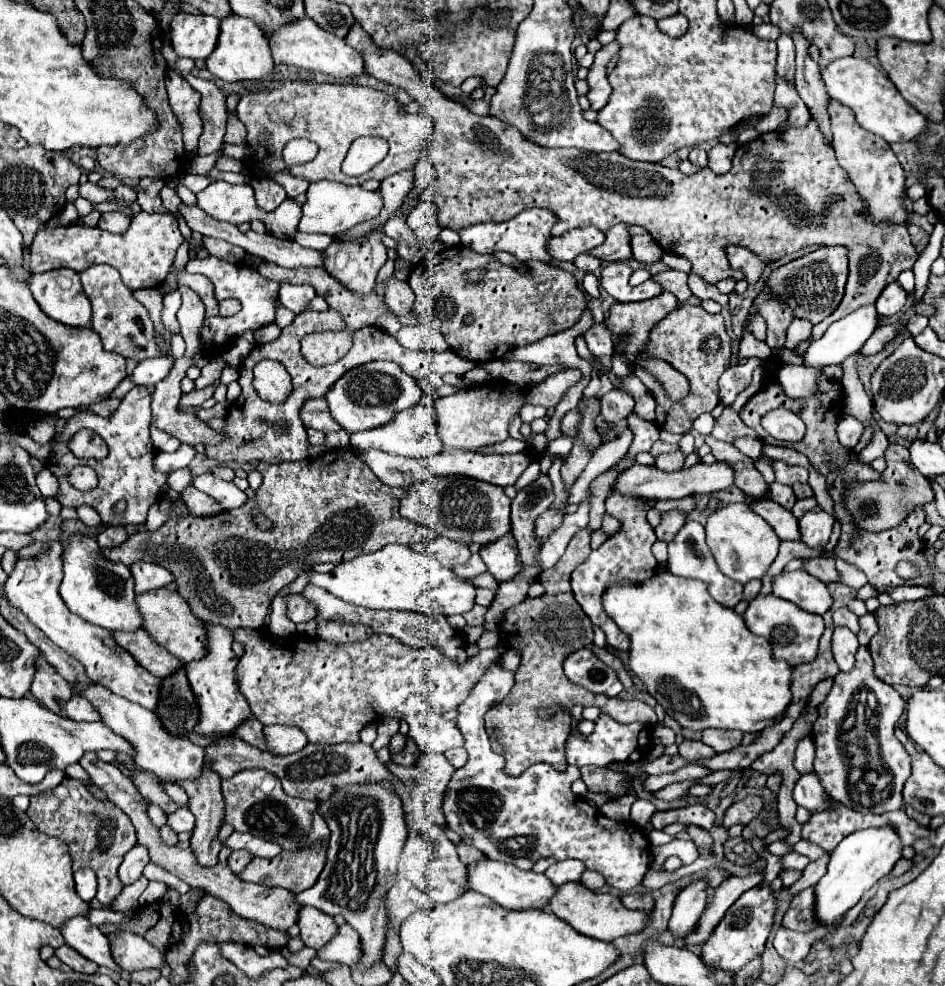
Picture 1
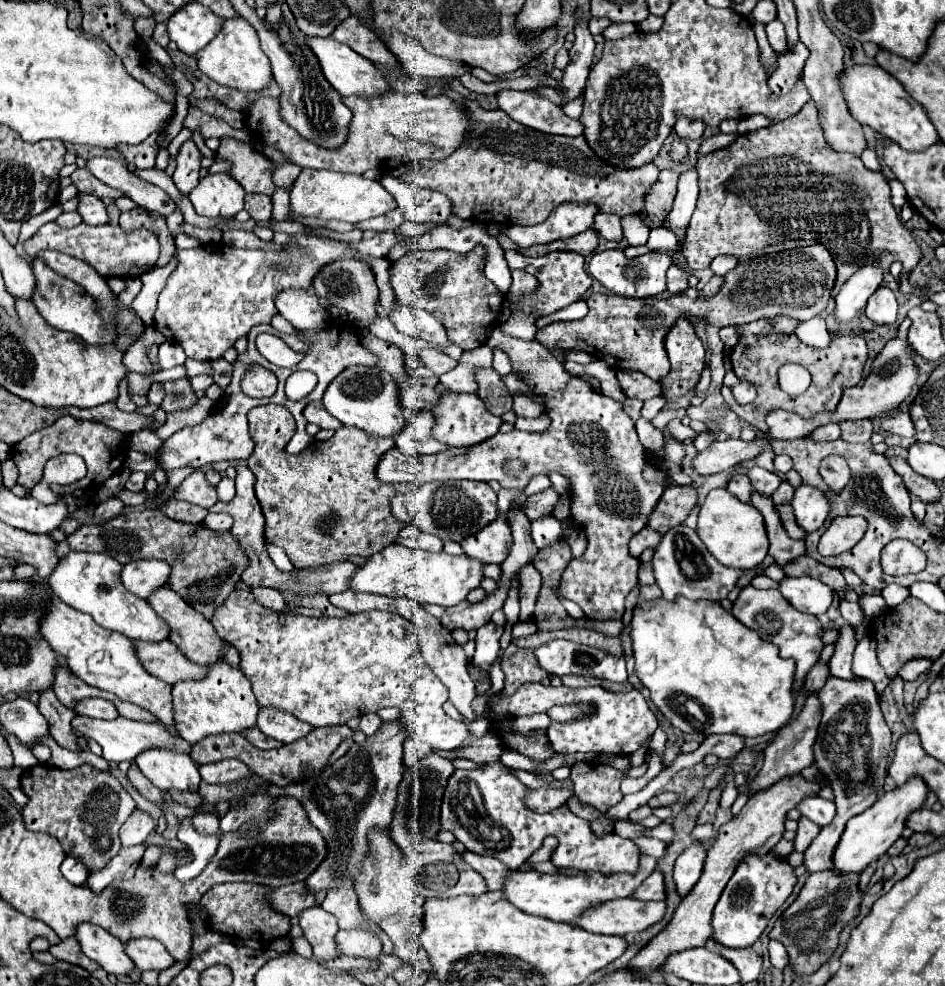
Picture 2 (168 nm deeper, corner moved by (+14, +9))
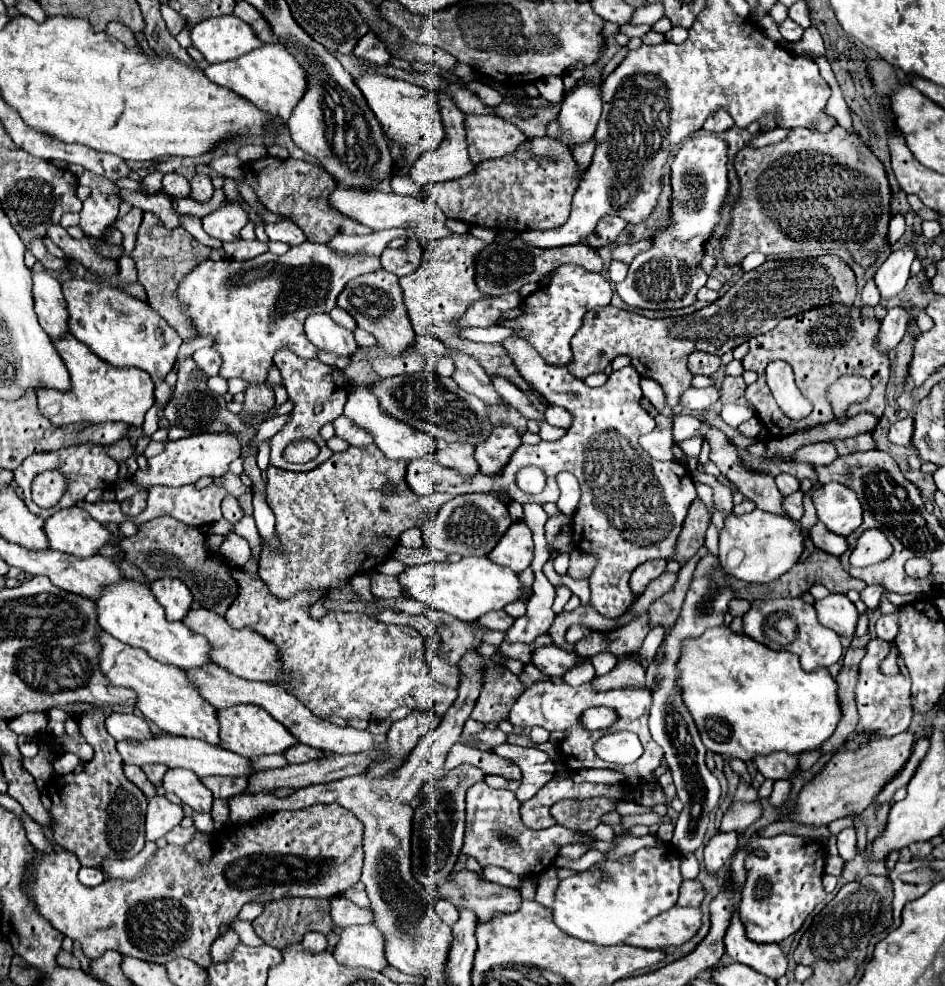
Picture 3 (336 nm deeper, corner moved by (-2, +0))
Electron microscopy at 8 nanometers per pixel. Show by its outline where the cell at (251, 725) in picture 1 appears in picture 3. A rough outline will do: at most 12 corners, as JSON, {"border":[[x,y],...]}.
{"border":[[292,746],[284,754],[288,764],[318,760],[322,750],[304,746]]}

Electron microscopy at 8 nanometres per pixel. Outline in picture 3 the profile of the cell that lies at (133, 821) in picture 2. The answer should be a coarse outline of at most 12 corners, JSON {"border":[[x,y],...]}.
{"border":[[166,796],[148,800],[146,840],[156,842],[184,818]]}

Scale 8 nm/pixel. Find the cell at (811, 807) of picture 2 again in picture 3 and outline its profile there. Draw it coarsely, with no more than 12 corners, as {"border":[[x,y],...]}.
{"border":[[846,828],[838,834],[838,850],[846,862],[858,854],[856,832]]}

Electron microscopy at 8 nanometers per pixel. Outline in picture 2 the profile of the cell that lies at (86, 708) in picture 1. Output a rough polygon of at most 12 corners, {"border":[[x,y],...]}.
{"border":[[82,699],[74,711],[94,719],[116,719],[116,707],[104,699]]}

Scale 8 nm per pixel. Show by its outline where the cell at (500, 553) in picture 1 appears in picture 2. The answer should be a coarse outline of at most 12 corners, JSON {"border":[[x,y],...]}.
{"border":[[498,517],[460,545],[468,557],[500,565],[512,545]]}

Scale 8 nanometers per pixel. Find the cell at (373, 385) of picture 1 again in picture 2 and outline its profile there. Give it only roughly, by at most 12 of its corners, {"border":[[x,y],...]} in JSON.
{"border":[[346,367],[322,397],[342,425],[392,437],[398,385],[380,367]]}

